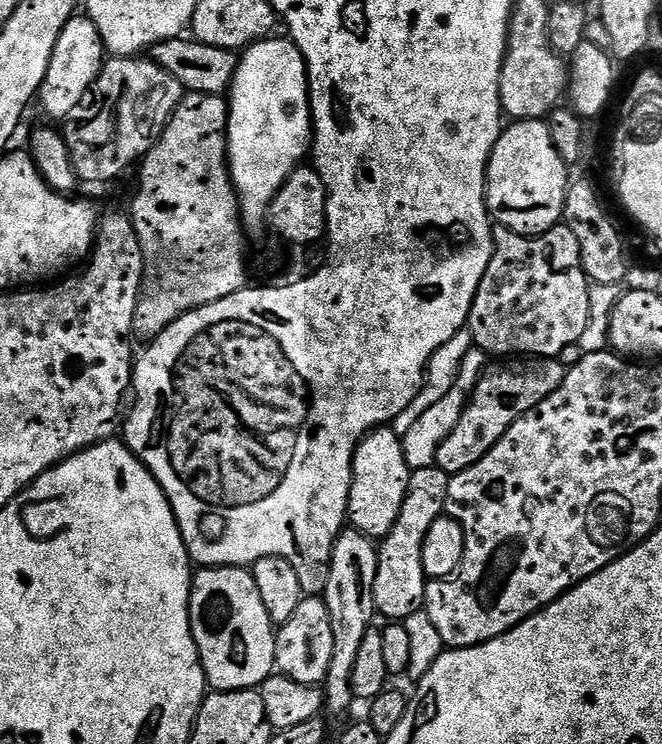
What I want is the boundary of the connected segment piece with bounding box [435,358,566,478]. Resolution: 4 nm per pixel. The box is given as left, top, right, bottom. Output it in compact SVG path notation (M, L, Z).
M508 358L503 362L493 363L496 365L493 368L491 365L472 389L471 397L464 406L462 418L458 418L458 426L454 426L454 430L450 430L450 438L446 438L442 446L438 446L435 467L443 470L451 478L477 464L504 437L506 430L510 430L510 426L518 422L518 418L537 408L543 400L550 398L550 394L554 394L554 390L558 390L566 371L565 365L560 365L560 362L556 358Z

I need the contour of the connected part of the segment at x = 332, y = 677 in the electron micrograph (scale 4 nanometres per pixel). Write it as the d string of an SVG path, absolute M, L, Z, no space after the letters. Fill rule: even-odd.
M355 530L340 533L334 546L330 582L322 597L330 614L330 626L334 630L334 655L330 657L330 670L323 682L324 706L329 717L344 716L354 705L352 694L352 675L354 661L358 658L358 649L362 638L373 627L372 616L377 615L374 602L374 574L378 574L378 548L373 537L364 536Z

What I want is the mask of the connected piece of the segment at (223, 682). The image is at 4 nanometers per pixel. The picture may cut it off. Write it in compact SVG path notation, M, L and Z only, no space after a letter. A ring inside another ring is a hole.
M201 567L192 577L188 617L209 689L218 692L237 692L243 688L256 690L266 677L273 675L276 632L247 567Z

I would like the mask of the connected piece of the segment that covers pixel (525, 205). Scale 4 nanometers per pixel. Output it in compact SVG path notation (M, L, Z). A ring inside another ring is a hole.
M518 120L503 129L488 160L486 199L491 219L520 236L541 236L561 223L570 183L569 165L554 150L544 120Z

